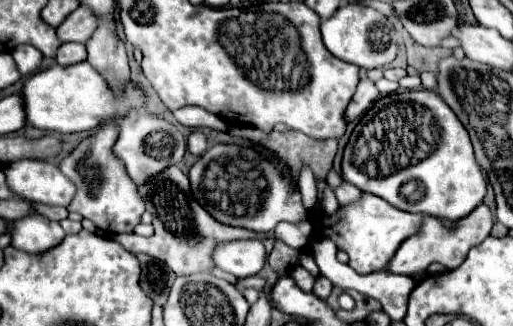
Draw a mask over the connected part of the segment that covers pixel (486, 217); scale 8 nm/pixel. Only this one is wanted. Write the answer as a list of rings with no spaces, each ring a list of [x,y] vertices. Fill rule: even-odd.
[[[482,203],[478,205],[470,215],[466,215],[464,219],[456,221],[454,227],[446,227],[440,219],[436,217],[424,217],[422,219],[422,225],[418,229],[418,233],[414,233],[414,237],[406,239],[400,249],[396,251],[394,259],[390,261],[390,267],[388,271],[392,273],[400,273],[400,275],[416,275],[416,273],[424,273],[432,263],[440,263],[448,269],[456,269],[466,253],[474,247],[474,245],[480,245],[488,235],[490,235],[490,229],[494,225],[494,219],[492,219],[492,213],[490,209]]]

